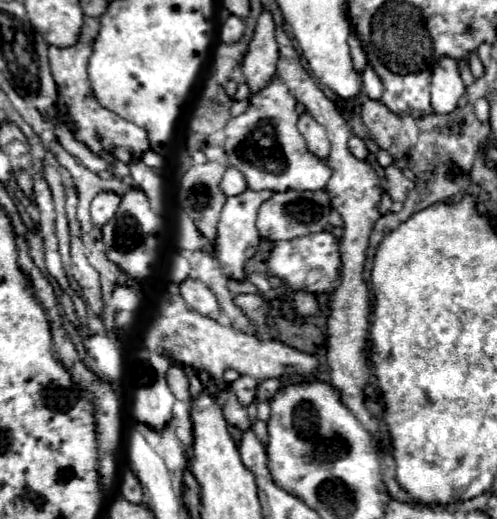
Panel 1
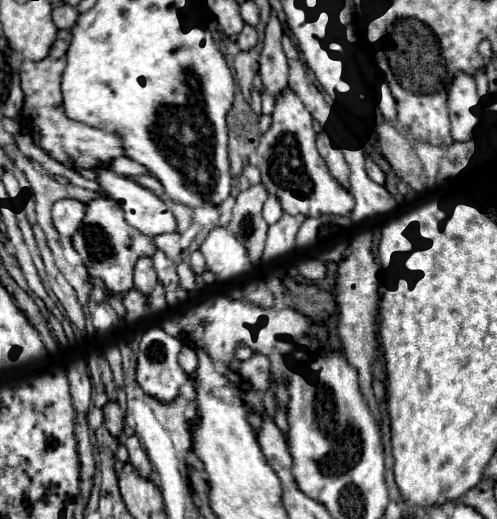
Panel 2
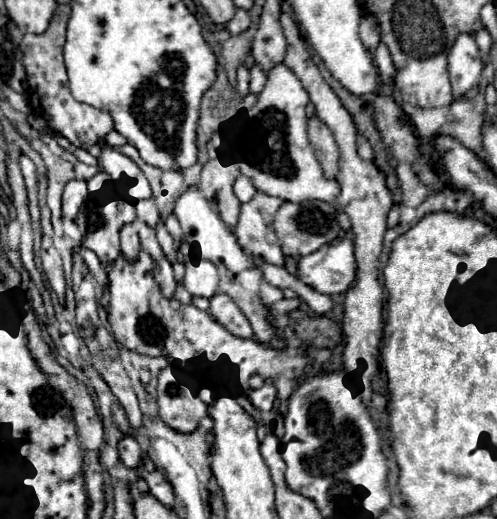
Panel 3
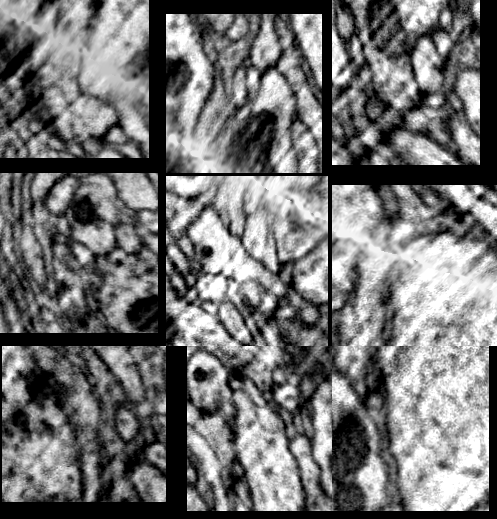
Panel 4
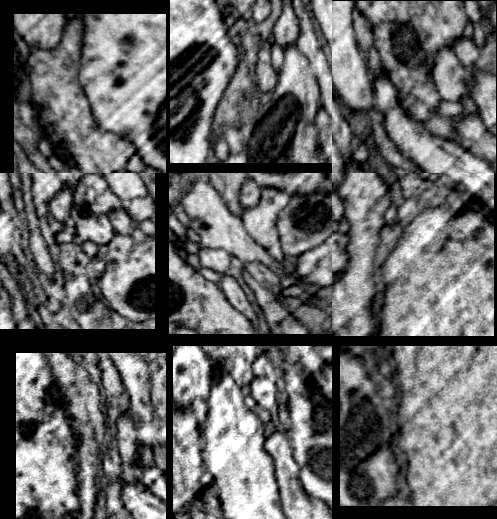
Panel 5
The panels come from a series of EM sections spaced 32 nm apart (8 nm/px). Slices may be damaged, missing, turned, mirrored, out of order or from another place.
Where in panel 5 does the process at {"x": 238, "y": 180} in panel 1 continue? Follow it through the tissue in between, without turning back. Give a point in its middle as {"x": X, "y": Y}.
{"x": 251, "y": 195}

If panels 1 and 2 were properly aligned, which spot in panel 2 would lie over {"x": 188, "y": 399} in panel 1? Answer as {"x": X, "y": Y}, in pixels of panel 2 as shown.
{"x": 197, "y": 380}

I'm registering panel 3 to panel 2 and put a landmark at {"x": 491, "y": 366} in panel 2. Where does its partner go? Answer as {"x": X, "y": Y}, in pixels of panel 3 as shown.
{"x": 496, "y": 383}

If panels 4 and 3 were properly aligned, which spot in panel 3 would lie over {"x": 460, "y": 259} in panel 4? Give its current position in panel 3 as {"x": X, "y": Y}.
{"x": 461, "y": 242}

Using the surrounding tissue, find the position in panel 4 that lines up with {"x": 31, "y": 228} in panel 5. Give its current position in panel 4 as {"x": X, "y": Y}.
{"x": 23, "y": 226}

